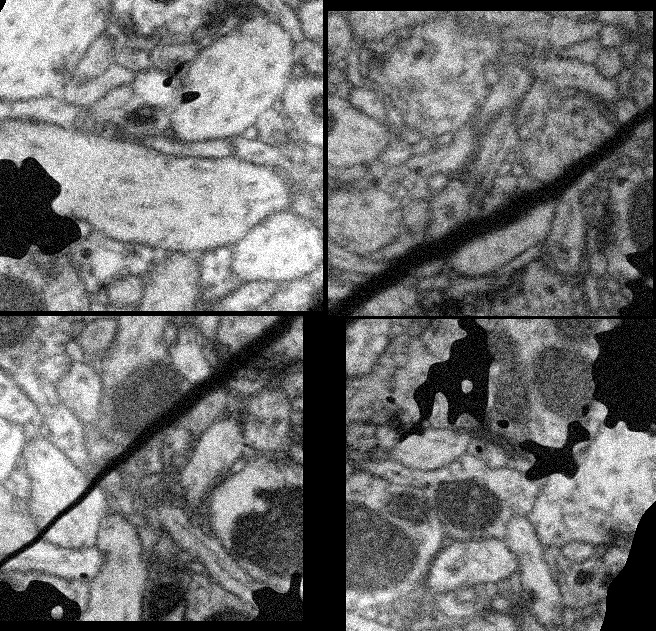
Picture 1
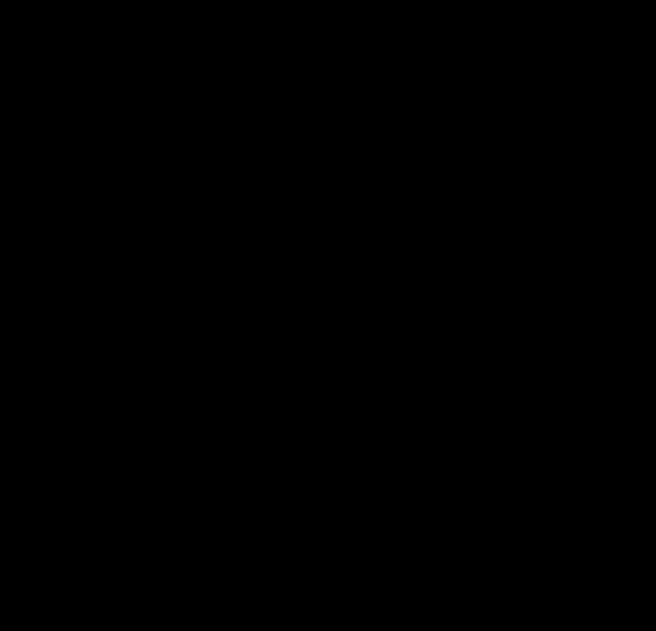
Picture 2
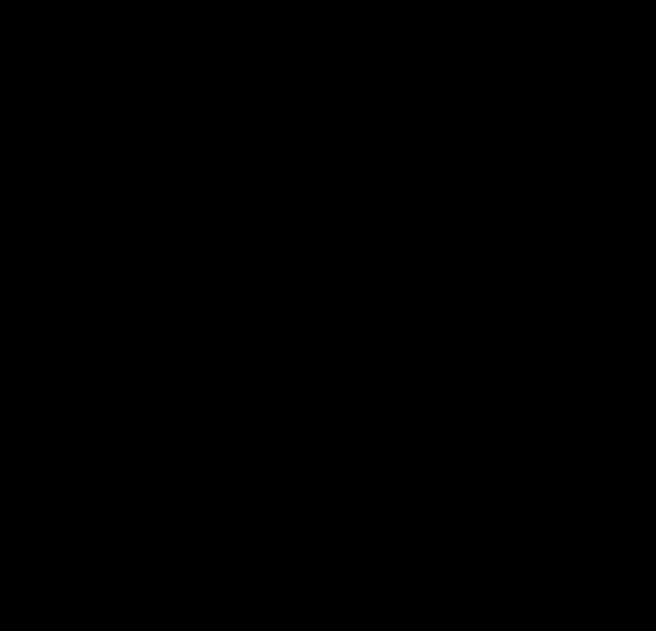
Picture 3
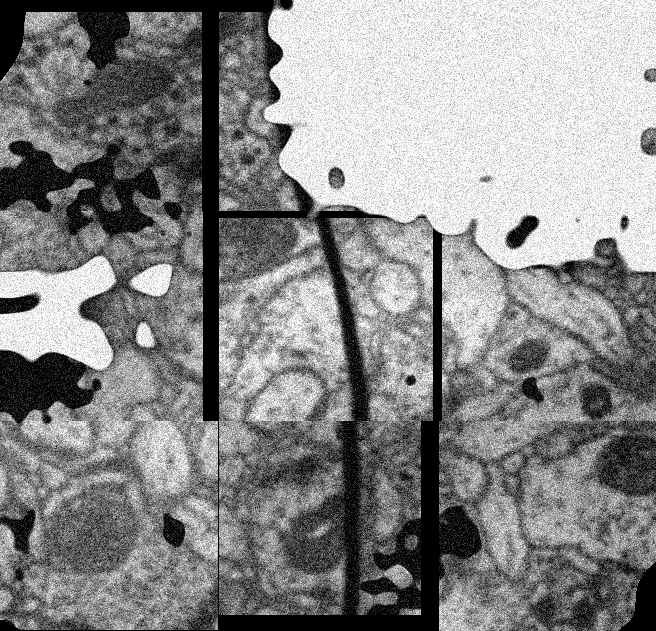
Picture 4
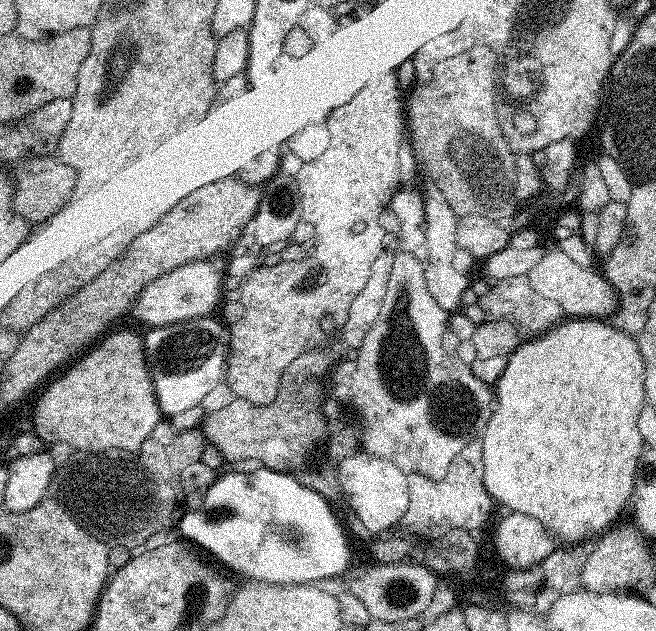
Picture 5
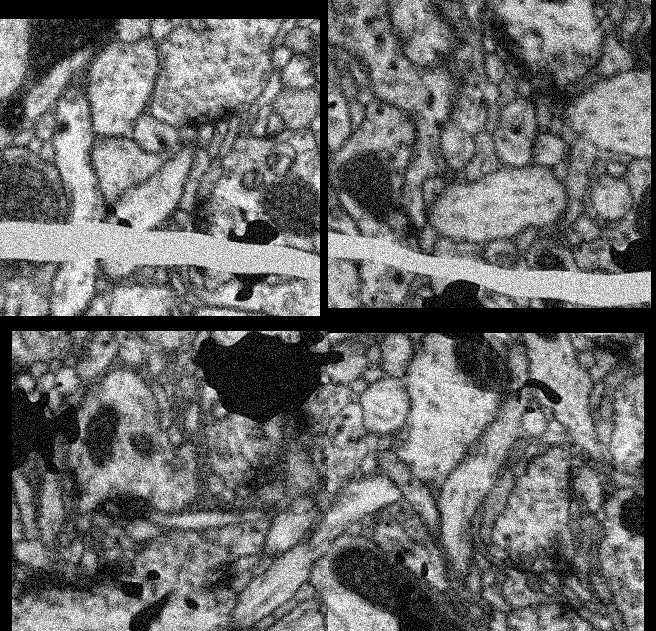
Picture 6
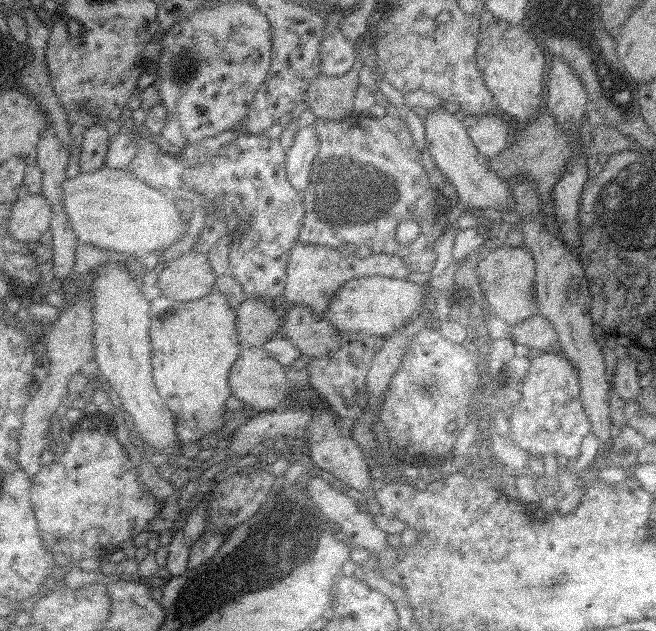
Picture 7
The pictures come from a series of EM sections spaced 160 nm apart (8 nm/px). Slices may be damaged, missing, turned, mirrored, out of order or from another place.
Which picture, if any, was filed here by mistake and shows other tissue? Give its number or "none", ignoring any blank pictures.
5

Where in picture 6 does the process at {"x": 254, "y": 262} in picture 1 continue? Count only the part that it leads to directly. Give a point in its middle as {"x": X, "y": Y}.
{"x": 499, "y": 207}

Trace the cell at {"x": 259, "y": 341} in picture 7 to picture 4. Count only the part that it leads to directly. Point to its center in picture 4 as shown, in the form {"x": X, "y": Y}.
{"x": 356, "y": 252}

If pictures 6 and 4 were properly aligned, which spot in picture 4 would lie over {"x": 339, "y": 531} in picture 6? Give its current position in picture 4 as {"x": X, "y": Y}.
{"x": 491, "y": 393}

